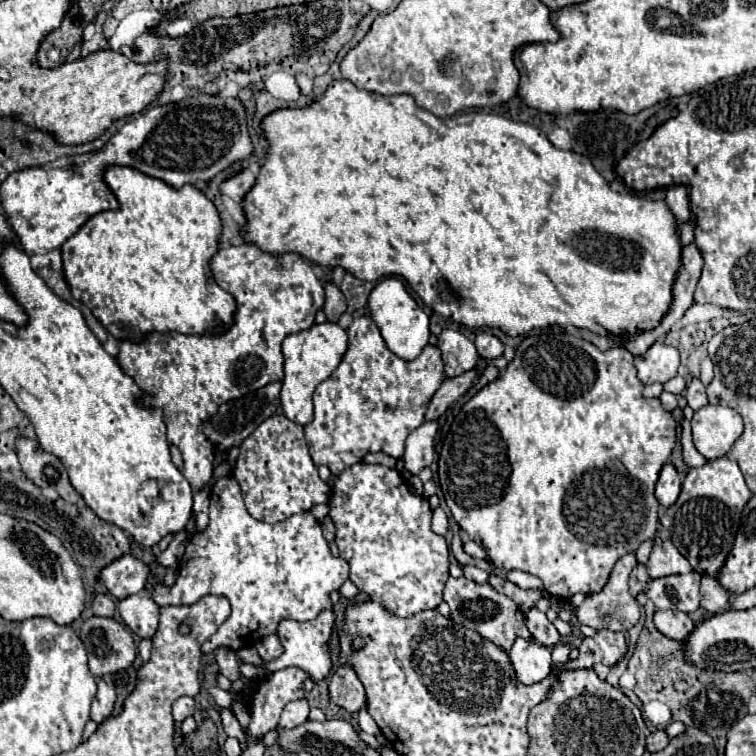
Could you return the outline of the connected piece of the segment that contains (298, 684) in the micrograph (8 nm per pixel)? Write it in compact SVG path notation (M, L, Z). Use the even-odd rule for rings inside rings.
M287 667L275 671L271 677L261 677L255 683L255 691L249 699L249 715L251 723L245 731L247 743L261 739L265 733L277 727L279 715L289 701L305 697L303 679L305 671L297 667Z

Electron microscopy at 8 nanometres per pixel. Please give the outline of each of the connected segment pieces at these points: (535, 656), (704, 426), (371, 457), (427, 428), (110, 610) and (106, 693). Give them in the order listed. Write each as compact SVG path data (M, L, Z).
M517 639L509 651L509 659L517 671L517 679L525 685L543 681L551 673L551 649L533 639Z
M705 405L691 419L693 443L705 459L723 457L743 433L741 415L723 405Z
M369 453L369 455L363 457L363 461L365 461L365 463L383 463L383 465L387 465L387 467L395 467L395 463L397 463L393 457L389 457L389 455L385 455L385 453Z
M427 421L415 429L405 441L405 469L417 475L423 467L431 465L435 457L435 435L439 431L439 421Z
M99 593L99 595L95 595L91 609L93 609L93 615L113 617L113 615L115 615L115 601L113 601L109 595Z
M103 679L97 681L97 687L99 687L97 689L97 695L95 695L93 703L91 703L91 719L97 721L97 723L101 723L101 721L109 719L111 713L113 713L115 691Z

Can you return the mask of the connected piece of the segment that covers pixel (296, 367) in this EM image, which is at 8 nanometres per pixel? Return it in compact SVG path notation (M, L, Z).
M321 323L313 325L305 331L289 335L283 341L283 357L285 357L285 377L281 385L281 407L289 421L307 425L313 419L313 393L315 387L325 381L339 365L341 357L347 351L347 333L337 323Z

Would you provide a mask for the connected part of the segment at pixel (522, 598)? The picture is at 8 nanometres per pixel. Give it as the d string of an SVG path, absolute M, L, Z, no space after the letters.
M495 573L489 575L489 585L495 587L497 591L505 593L507 597L511 597L521 607L521 611L529 611L543 597L543 593L539 589L521 589L515 583L511 583L505 577L499 577Z

